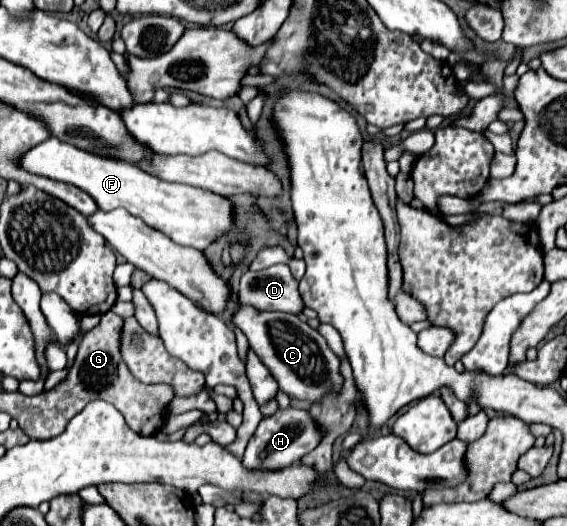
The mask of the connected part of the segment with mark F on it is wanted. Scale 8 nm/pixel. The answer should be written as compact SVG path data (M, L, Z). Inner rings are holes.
M48 137L46 141L28 149L18 159L18 165L32 175L40 175L40 177L46 177L52 181L76 185L78 189L92 195L94 201L98 203L98 207L104 211L124 207L128 213L132 213L134 217L140 217L146 225L150 225L154 229L160 229L160 225L168 221L170 231L188 233L188 237L182 237L182 235L172 237L172 241L176 241L176 243L188 243L190 247L194 247L196 235L204 233L204 249L206 249L216 239L216 235L230 231L230 227L232 227L232 207L230 207L230 201L226 201L224 197L220 197L212 191L206 191L206 189L160 181L158 177L152 177L152 175L144 173L142 169L136 169L132 163L76 149L74 145L62 143L56 137ZM190 209L218 209L218 225L216 223L210 225L206 221L204 231L196 231L194 225L200 225L196 215L200 215L200 213L192 213Z

